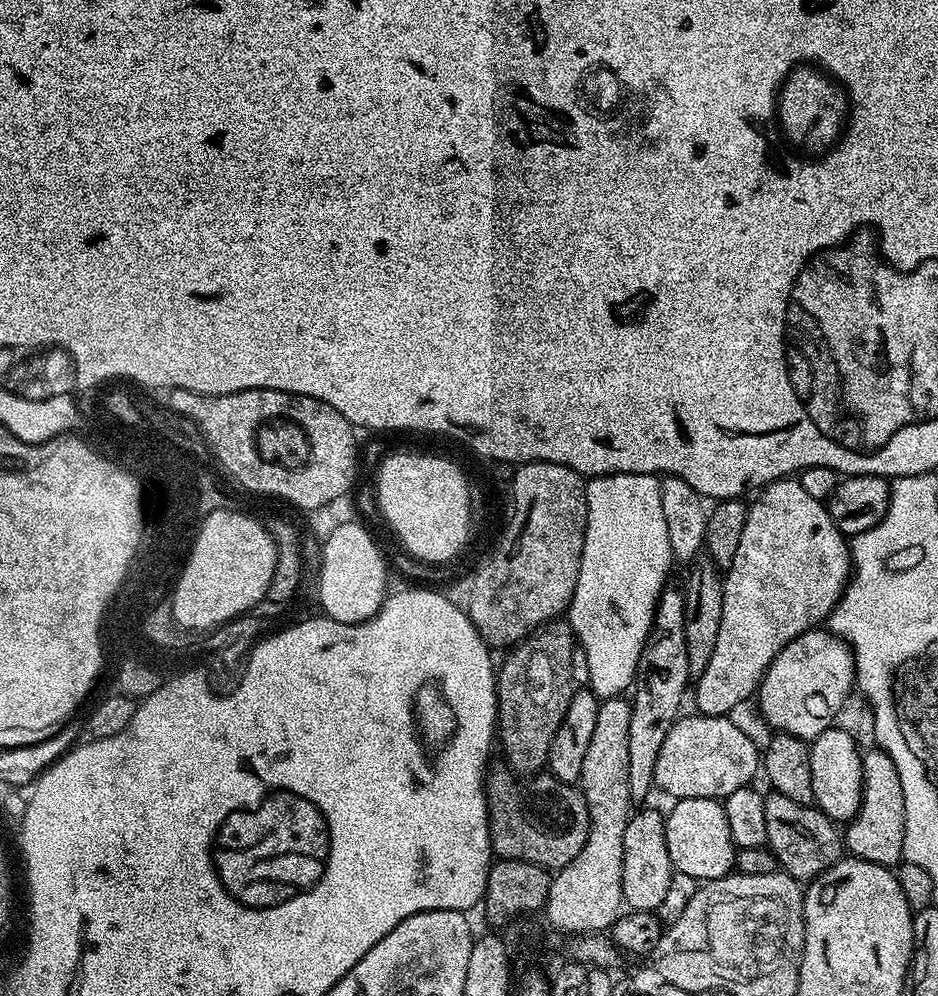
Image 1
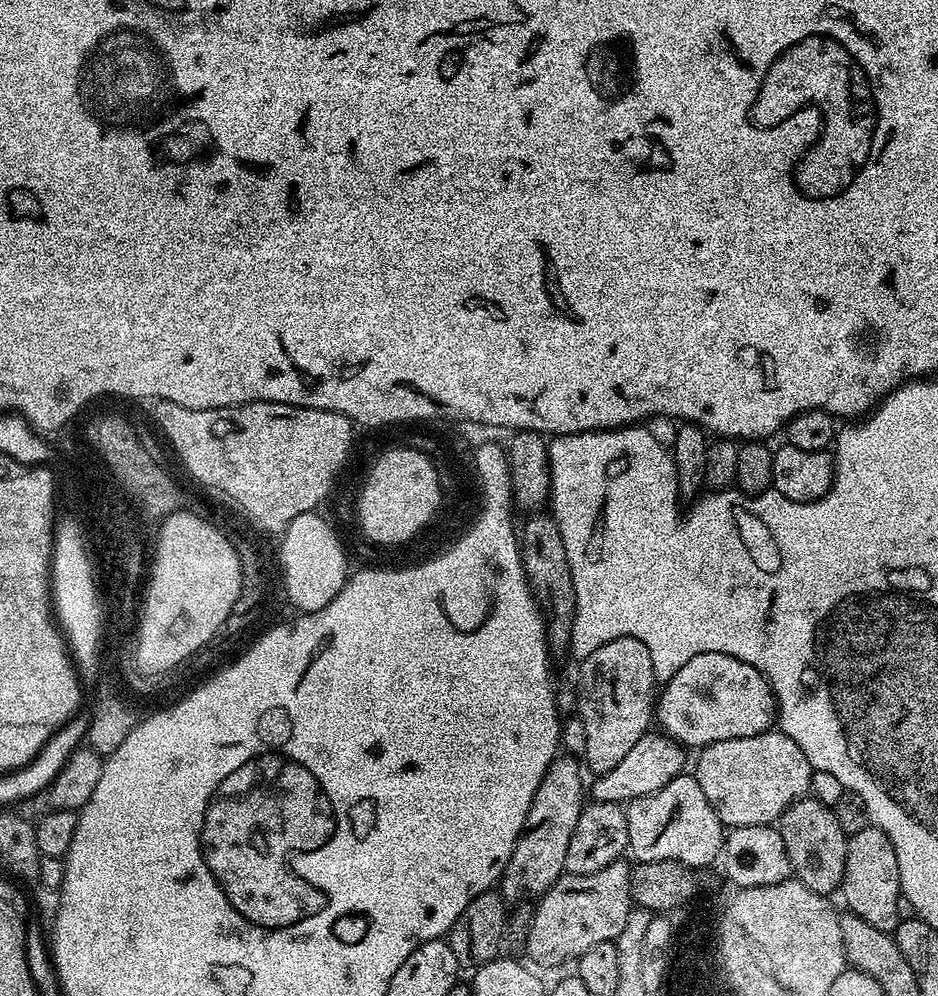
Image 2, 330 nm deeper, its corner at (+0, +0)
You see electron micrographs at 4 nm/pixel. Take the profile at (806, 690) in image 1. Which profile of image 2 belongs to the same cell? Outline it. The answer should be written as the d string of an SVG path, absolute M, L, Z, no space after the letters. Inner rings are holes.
M707 652L690 658L663 685L658 696L658 724L661 724L663 735L672 737L685 749L699 750L707 744L726 742L730 738L750 738L761 736L777 723L778 709L772 686L754 666L721 652Z

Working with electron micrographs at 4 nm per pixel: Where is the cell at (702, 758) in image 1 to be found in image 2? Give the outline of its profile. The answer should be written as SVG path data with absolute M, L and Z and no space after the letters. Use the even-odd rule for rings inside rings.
M769 730L761 736L730 738L699 749L694 775L702 794L714 806L720 823L729 829L775 825L792 801L809 791L814 771L806 754L789 736Z

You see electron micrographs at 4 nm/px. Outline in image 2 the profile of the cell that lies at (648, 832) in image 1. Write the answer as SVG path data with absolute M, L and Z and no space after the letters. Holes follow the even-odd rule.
M621 858L606 866L606 870L585 876L565 874L539 897L537 904L540 905L535 905L532 922L526 929L528 956L533 965L545 964L552 968L567 960L572 962L586 954L590 946L607 940L614 942L620 937L622 926L626 926L626 918L630 918L634 907L632 868L626 861Z

